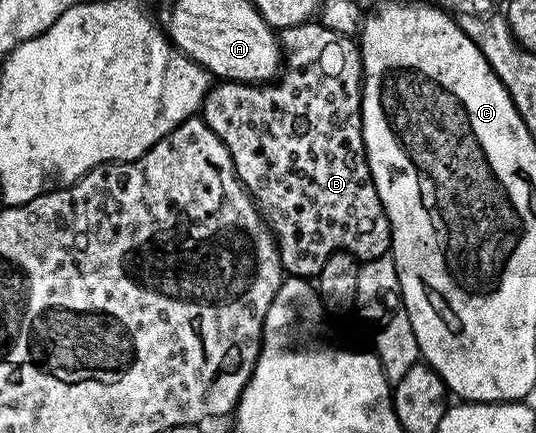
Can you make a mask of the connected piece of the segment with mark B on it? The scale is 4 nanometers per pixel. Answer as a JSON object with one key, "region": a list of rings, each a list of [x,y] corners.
{"region":[[[315,20],[295,25],[289,29],[281,29],[278,33],[280,51],[282,54],[282,72],[278,79],[271,83],[249,83],[246,81],[225,81],[213,84],[204,97],[202,116],[204,121],[222,139],[226,151],[230,151],[230,159],[236,168],[238,179],[248,190],[256,208],[260,210],[280,252],[280,265],[285,274],[305,279],[316,279],[320,276],[320,269],[326,267],[326,259],[338,252],[352,254],[357,262],[365,263],[385,256],[392,247],[392,228],[388,222],[386,211],[382,207],[382,199],[378,199],[378,191],[374,187],[372,172],[368,166],[368,153],[364,149],[362,135],[362,115],[360,114],[360,94],[364,80],[364,66],[360,63],[360,46],[353,38],[343,37],[341,33],[330,31]]]}

